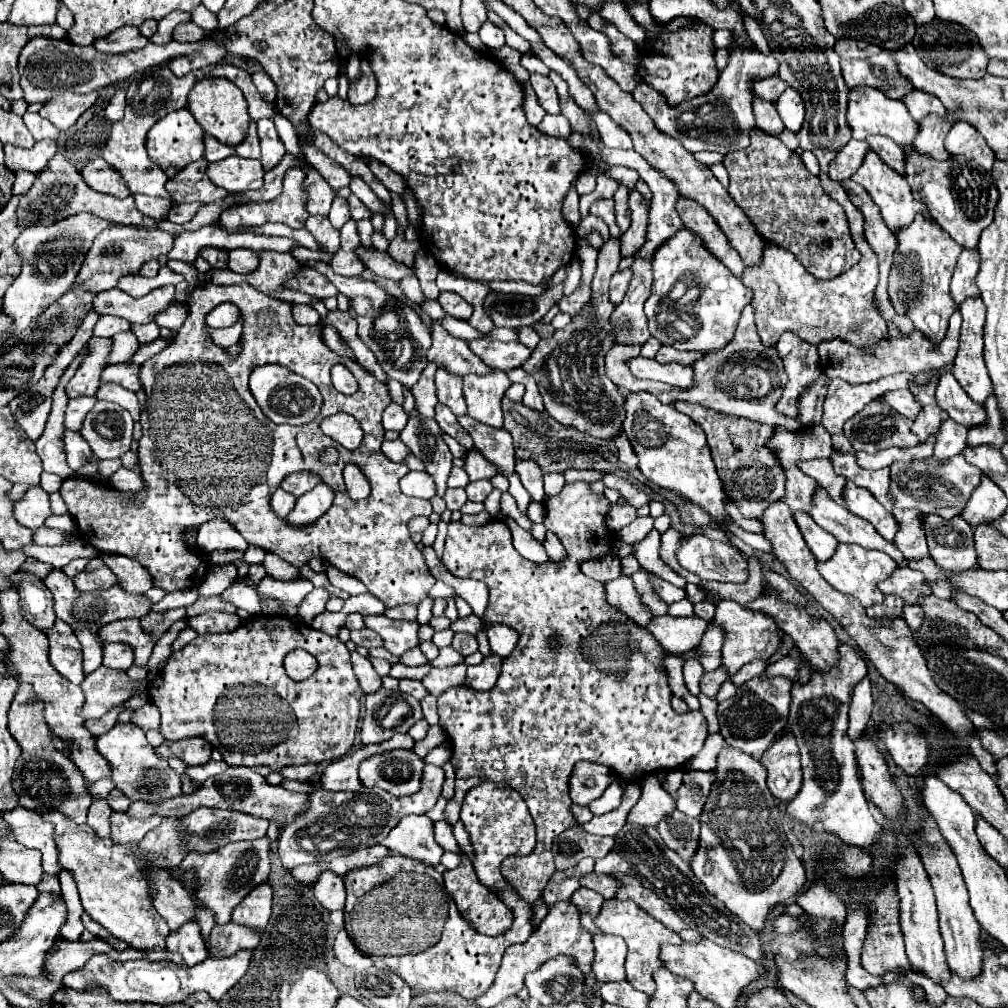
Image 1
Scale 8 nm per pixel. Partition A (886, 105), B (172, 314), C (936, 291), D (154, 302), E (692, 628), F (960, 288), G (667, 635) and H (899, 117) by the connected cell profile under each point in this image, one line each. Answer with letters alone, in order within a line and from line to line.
A H
B
C
D
E G
F

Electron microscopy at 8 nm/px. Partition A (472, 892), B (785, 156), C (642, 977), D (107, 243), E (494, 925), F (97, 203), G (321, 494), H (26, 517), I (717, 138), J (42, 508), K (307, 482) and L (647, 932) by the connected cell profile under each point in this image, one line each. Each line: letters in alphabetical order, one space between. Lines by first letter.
A E
B
C L
D
F
G
H J
I
K

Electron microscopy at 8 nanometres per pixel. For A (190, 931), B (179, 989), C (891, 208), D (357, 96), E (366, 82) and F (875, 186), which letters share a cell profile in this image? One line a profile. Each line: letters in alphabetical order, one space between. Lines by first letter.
A
B
C F
D E

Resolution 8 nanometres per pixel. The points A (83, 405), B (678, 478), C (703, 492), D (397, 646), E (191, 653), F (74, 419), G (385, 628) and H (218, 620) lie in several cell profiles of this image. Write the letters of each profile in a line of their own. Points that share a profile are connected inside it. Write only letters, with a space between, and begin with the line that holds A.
A F
B C
D G
E
H

